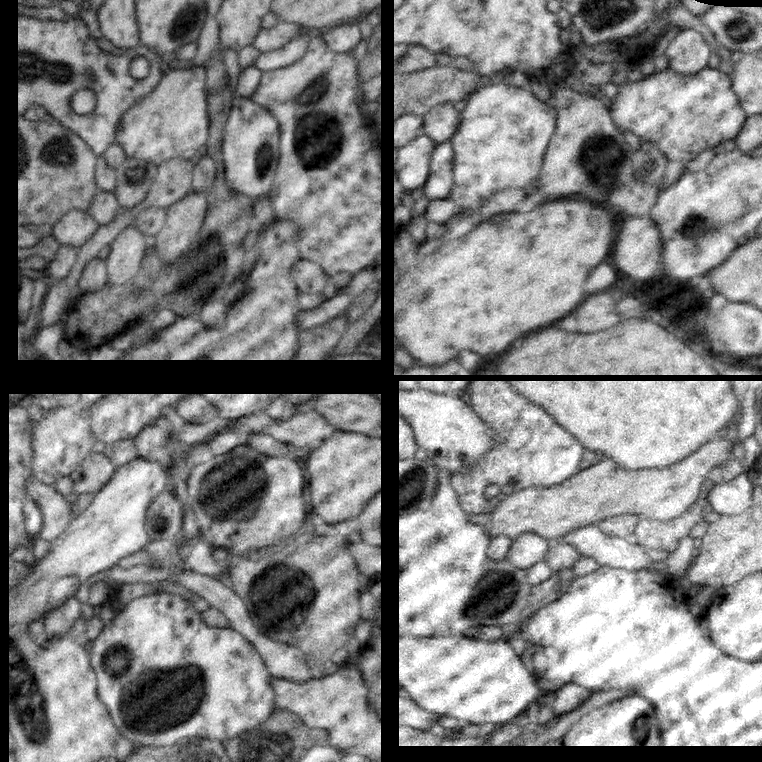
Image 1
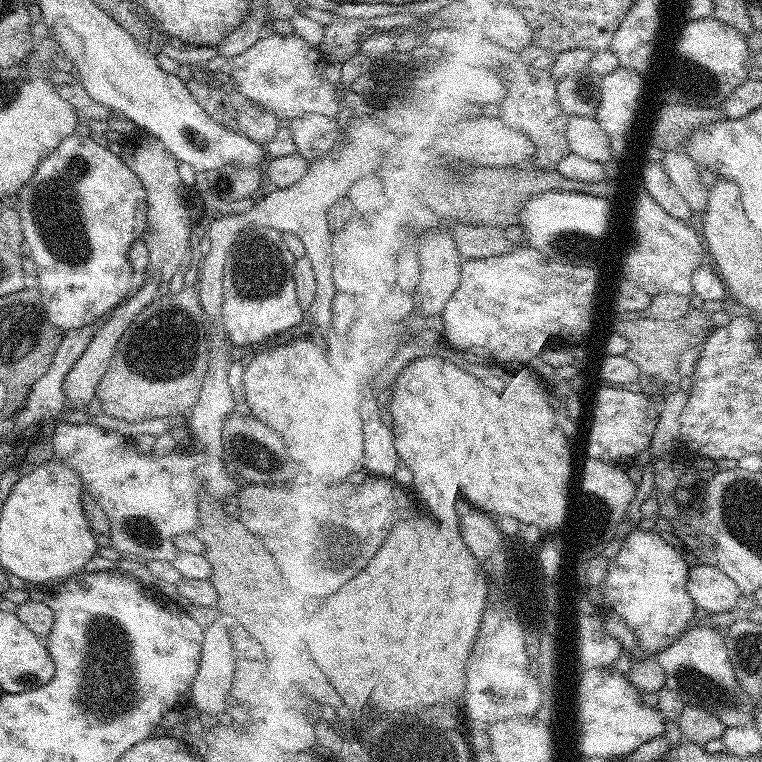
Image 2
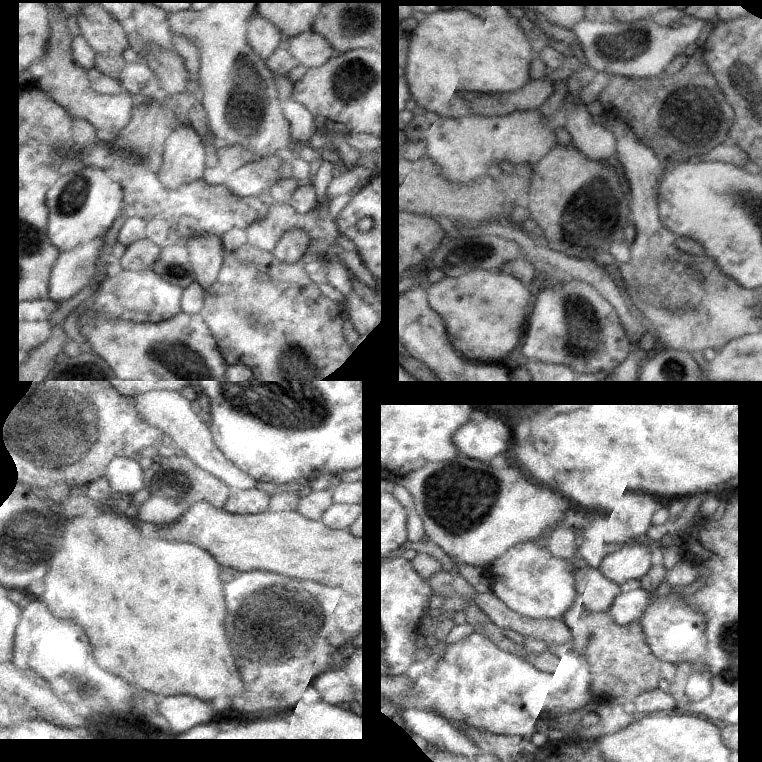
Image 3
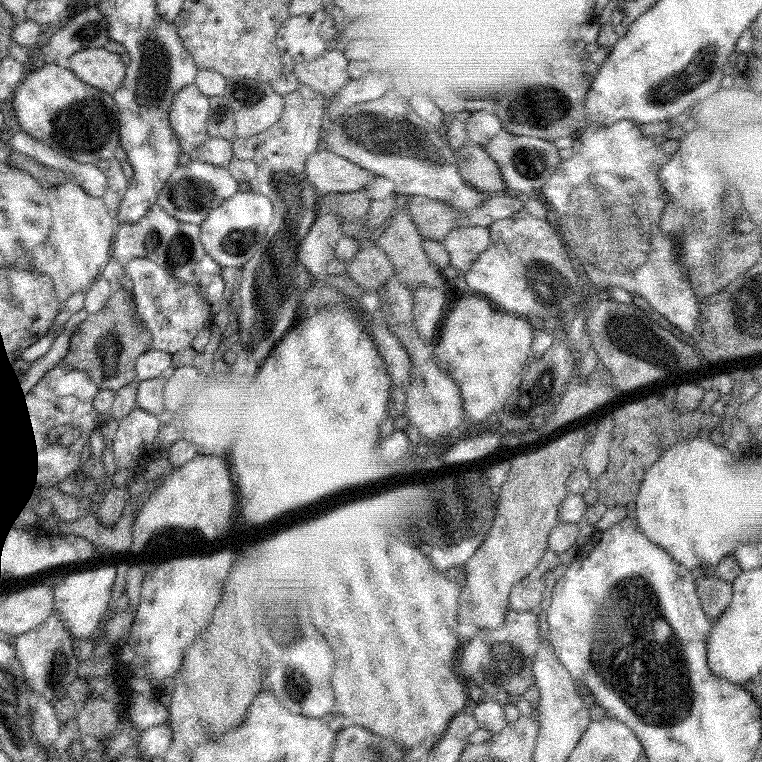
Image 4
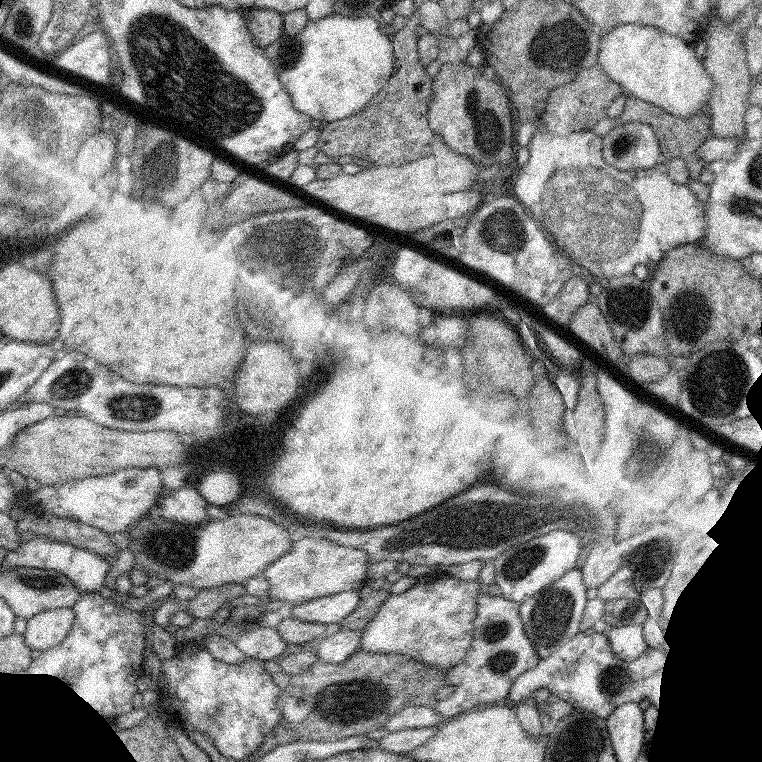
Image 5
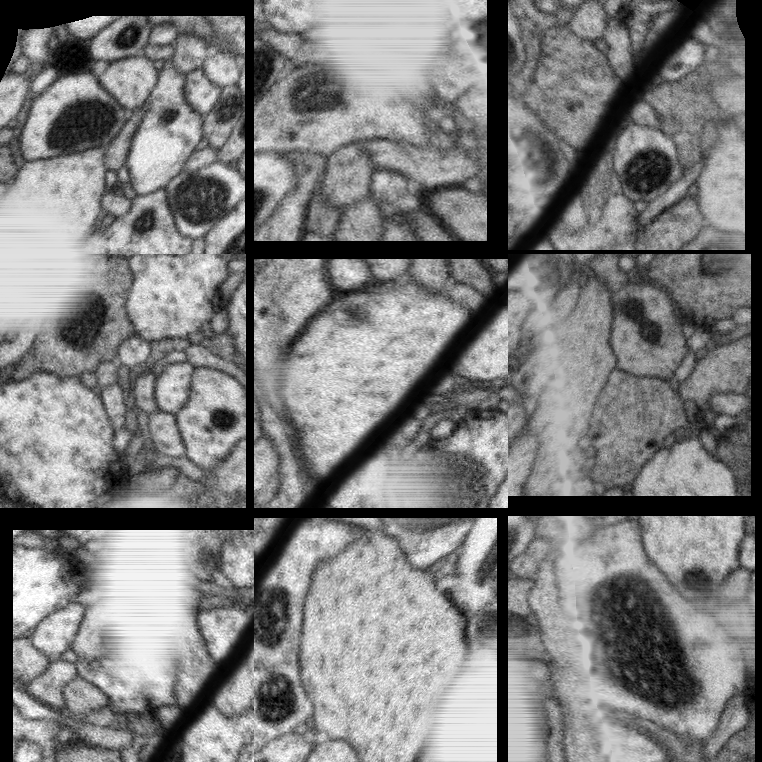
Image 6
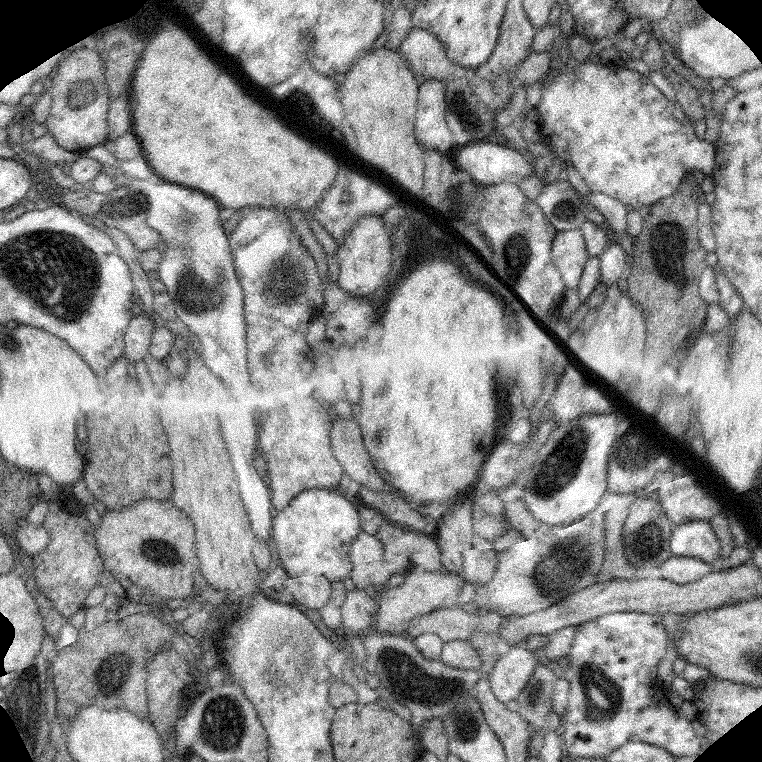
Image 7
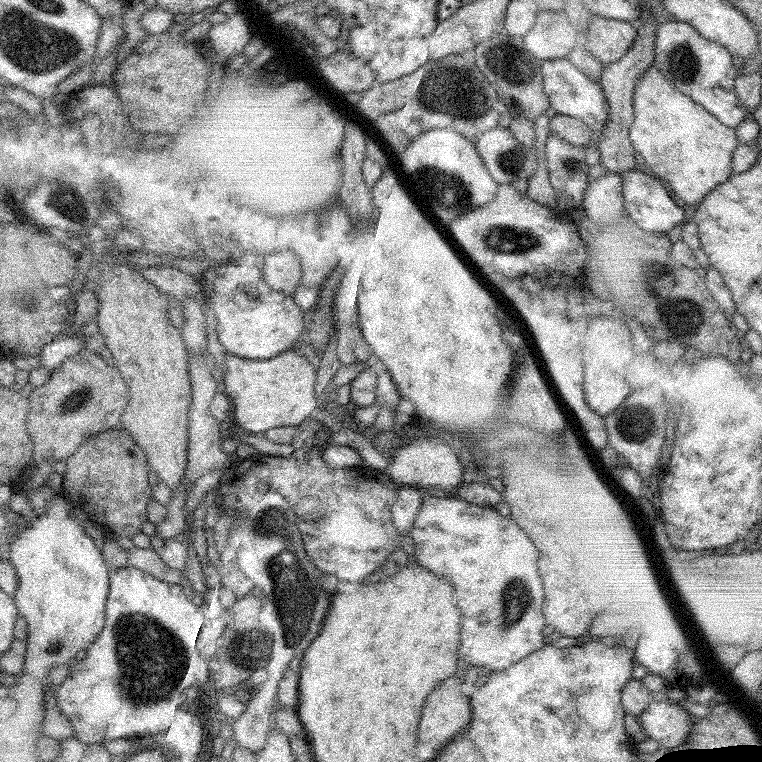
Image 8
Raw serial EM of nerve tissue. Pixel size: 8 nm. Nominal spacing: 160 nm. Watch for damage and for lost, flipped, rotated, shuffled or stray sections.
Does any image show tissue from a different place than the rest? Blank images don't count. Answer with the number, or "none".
none

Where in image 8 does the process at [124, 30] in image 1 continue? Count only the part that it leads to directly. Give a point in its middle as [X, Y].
[607, 40]

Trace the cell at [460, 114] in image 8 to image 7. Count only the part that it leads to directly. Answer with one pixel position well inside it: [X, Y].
[540, 568]

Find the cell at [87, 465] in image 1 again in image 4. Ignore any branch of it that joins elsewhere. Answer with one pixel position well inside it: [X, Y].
[483, 125]

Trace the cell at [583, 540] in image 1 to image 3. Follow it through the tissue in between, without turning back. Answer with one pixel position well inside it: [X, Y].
[169, 412]

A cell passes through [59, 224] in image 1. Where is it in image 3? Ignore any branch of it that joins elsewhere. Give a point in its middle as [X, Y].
[263, 235]

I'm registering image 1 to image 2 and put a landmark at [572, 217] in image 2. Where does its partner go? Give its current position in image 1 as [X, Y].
[239, 190]

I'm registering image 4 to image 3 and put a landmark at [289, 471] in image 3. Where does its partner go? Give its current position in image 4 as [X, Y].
[574, 580]

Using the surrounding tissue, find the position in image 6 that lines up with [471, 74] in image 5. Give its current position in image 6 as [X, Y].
[669, 334]

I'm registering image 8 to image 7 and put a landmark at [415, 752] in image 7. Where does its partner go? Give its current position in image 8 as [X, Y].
[224, 42]

